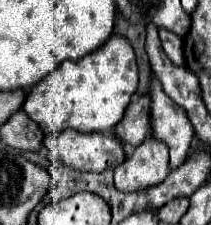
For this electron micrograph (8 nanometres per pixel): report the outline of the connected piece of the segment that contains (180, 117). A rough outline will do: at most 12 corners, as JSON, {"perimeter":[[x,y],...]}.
{"perimeter":[[151,84],[153,136],[183,164],[195,130],[187,112]]}

